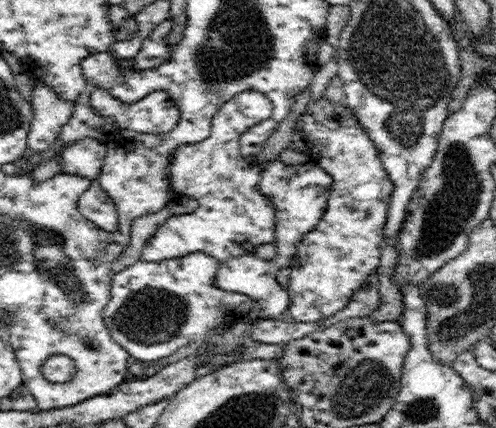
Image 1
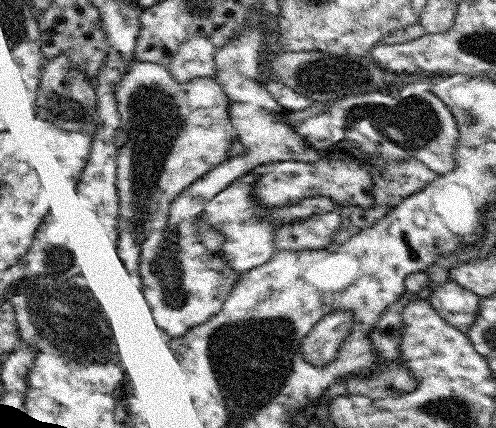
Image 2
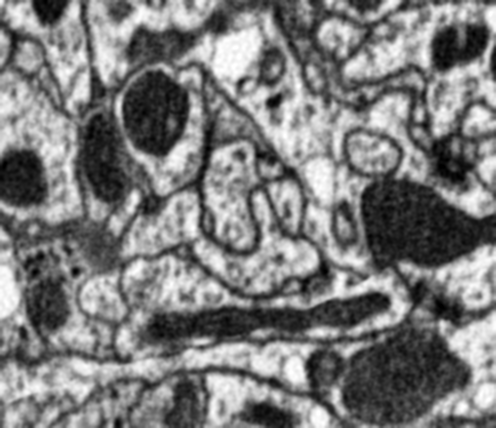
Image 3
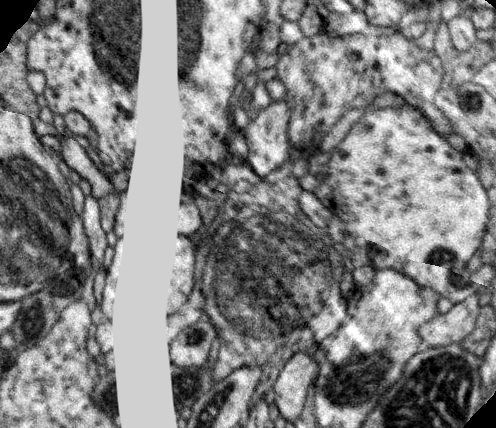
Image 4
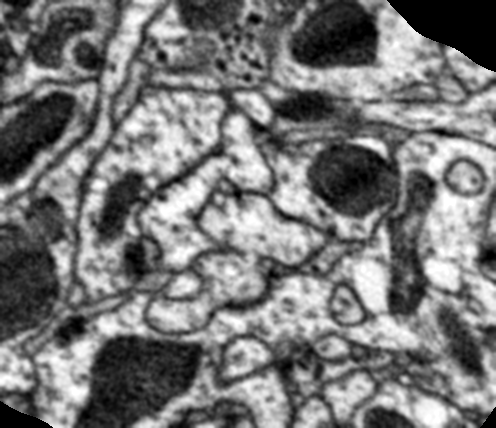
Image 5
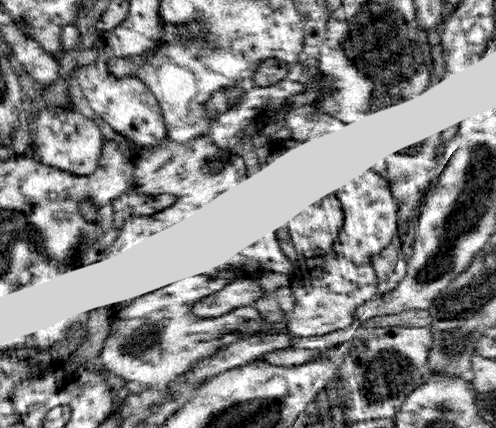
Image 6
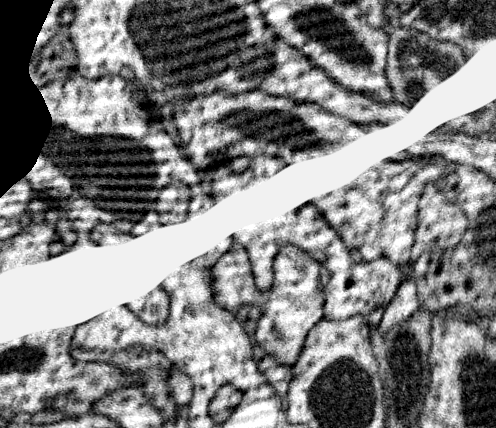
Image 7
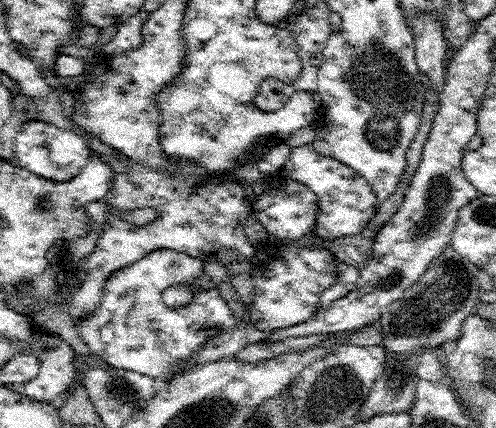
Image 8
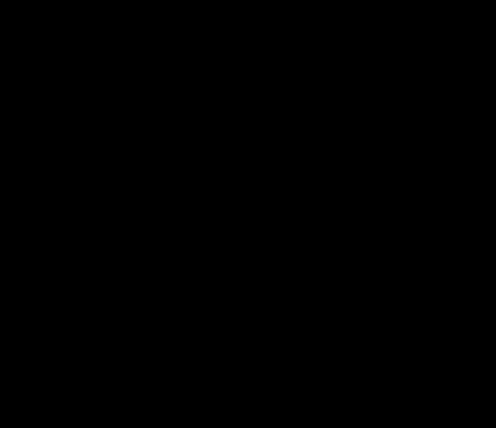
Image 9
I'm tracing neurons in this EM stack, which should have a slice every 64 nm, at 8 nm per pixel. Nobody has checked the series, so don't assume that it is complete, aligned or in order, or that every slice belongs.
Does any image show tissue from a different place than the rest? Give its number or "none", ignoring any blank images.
4

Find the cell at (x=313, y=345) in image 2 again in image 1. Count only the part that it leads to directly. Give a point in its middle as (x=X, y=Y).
(x=156, y=114)

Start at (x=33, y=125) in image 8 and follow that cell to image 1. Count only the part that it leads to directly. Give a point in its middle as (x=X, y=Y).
(x=85, y=158)

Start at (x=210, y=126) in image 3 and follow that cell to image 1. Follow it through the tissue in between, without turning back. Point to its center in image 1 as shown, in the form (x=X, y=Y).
(x=143, y=228)

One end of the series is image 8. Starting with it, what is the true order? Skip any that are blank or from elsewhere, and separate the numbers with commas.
8, 6, 1, 5, 7, 3, 2

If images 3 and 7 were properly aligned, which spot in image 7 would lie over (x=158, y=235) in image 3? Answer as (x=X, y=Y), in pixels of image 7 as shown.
(x=371, y=281)

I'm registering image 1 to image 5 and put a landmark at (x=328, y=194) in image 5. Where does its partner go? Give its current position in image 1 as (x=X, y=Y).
(x=164, y=294)

